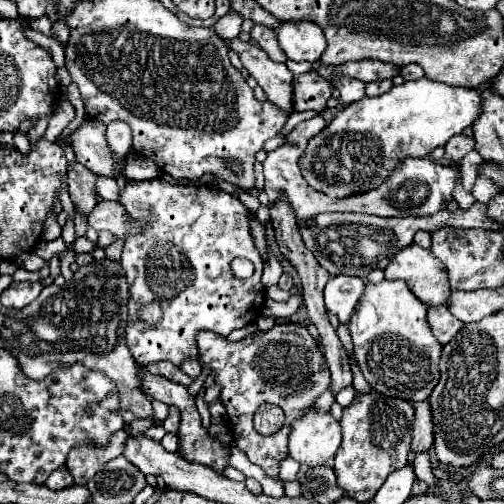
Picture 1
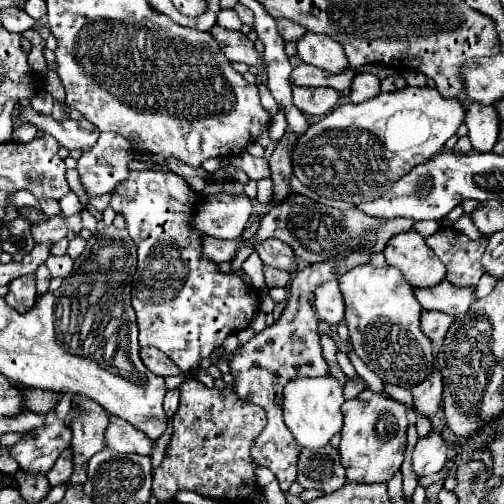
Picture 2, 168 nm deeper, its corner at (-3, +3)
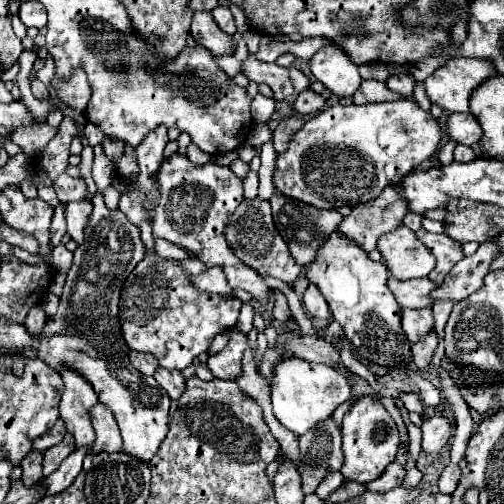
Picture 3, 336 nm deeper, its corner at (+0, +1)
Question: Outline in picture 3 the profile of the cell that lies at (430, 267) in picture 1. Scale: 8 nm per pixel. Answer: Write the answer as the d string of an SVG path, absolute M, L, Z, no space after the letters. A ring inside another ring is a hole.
M404 225L382 235L378 239L378 251L382 253L390 275L400 281L426 277L436 265L434 255L430 255L430 251L418 241L414 231Z

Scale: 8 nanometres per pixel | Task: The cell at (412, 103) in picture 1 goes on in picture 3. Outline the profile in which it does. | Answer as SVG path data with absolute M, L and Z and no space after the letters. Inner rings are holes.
M388 101L370 105L334 105L308 119L290 139L286 153L276 155L272 183L278 193L304 201L320 209L338 209L340 205L358 205L376 199L386 185L398 183L416 165L426 161L438 149L442 137L438 121L412 101Z

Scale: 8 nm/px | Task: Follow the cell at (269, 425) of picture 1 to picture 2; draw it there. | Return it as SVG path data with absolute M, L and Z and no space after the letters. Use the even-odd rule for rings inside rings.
M185 379L179 391L181 401L173 417L173 437L169 453L153 473L153 495L165 503L171 501L177 491L187 489L211 499L249 503L259 493L249 449L267 425L265 409L239 401L231 389L207 389L197 379Z

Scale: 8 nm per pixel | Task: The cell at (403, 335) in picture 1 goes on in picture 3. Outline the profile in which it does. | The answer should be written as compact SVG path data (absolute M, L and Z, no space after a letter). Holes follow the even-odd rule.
M334 231L334 235L330 235L318 249L314 263L308 265L306 279L318 285L332 317L342 325L348 341L364 359L384 367L400 367L412 357L412 343L408 343L402 333L400 307L386 287L388 269L382 261L376 263L368 259L368 253L364 253L362 247L358 247L352 239L344 239L340 231Z

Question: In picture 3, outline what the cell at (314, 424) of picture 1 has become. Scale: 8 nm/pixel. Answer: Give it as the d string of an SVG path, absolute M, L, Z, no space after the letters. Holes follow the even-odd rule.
M288 357L274 365L270 391L276 419L296 435L304 435L306 431L310 431L310 427L330 417L334 409L352 395L350 383L342 373L334 371L330 365L308 363L300 357Z

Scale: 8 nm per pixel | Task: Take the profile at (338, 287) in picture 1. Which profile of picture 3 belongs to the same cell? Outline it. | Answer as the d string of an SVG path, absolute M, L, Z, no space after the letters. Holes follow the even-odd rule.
M308 285L308 289L304 291L302 301L304 301L304 307L306 307L308 315L312 315L314 319L322 319L322 321L328 319L328 315L330 315L328 303L326 303L326 299L322 297L322 293L318 291L316 285Z

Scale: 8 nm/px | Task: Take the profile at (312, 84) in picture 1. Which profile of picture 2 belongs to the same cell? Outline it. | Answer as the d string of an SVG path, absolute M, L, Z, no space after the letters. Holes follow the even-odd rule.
M293 85L293 105L309 115L323 115L337 105L339 93L331 87L299 87Z

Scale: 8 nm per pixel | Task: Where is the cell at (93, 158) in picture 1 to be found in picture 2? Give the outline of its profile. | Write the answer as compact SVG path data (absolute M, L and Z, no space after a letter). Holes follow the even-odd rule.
M29 107L21 109L21 119L37 125L43 133L53 135L69 151L71 149L79 149L81 153L85 153L99 139L99 129L93 123L85 121L85 119L81 119L81 121L73 121L73 119L55 121L53 117L41 115L41 113L37 113L37 111L29 109Z

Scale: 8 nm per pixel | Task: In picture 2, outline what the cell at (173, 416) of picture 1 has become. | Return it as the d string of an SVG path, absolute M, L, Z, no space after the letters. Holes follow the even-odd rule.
M173 389L173 391L169 391L165 395L165 403L163 403L163 409L165 409L165 413L167 413L169 419L175 415L177 405L179 405L179 389Z

